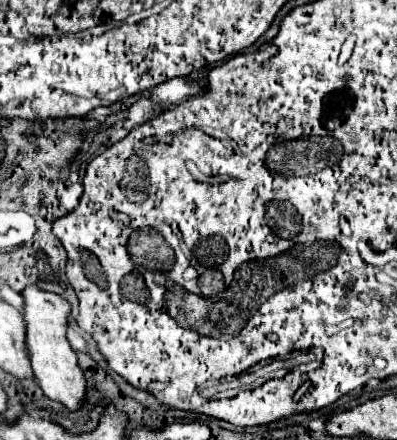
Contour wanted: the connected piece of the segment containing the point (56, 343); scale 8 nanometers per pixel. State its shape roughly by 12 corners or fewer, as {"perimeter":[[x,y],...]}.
{"perimeter":[[28,287],[24,321],[44,395],[76,411],[86,377],[66,331],[70,303]]}

